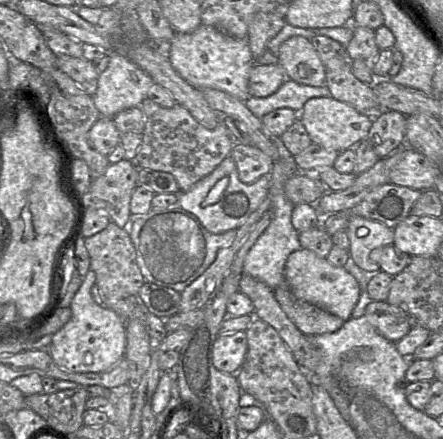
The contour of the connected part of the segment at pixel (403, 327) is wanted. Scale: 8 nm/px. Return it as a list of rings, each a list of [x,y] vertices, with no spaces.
[[[372,301],[365,309],[365,317],[376,331],[391,342],[398,342],[412,328],[408,315],[387,301]]]

